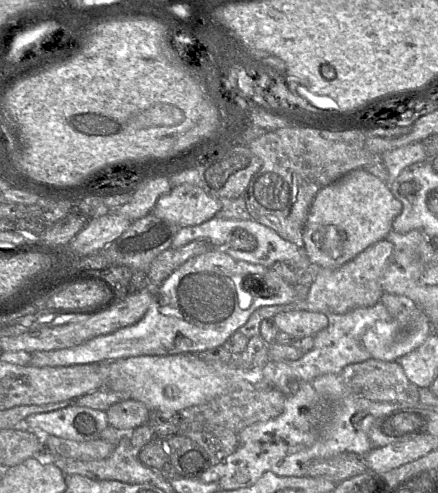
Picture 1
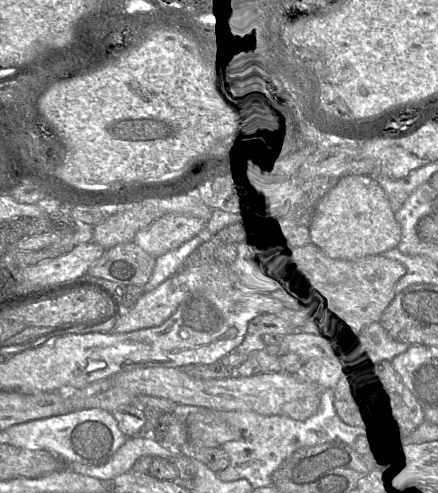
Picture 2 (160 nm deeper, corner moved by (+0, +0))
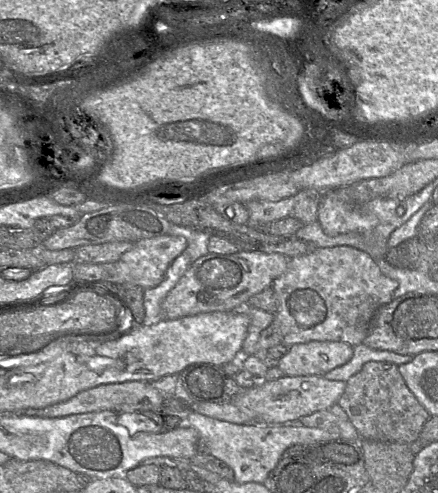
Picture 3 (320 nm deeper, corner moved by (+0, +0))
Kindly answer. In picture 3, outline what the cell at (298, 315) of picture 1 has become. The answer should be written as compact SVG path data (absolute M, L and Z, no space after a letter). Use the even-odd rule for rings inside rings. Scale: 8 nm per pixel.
M310 341L288 348L278 363L283 376L323 376L346 364L353 356L353 346L338 341Z

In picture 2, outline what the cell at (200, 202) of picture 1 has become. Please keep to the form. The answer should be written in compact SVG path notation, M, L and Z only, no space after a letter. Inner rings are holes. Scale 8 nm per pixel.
M166 213L141 229L133 242L157 258L197 236L204 227L199 218Z

